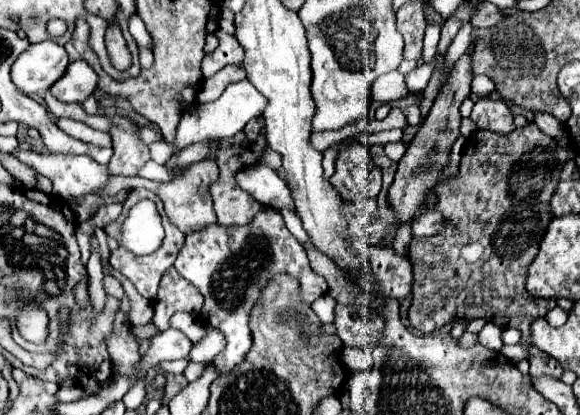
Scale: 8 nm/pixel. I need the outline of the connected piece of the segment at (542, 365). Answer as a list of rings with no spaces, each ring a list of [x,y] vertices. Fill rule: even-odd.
[[[524,347],[524,351],[526,351],[528,361],[530,361],[530,375],[532,377],[542,375],[542,373],[548,373],[548,375],[552,375],[552,377],[558,379],[562,375],[564,369],[548,353],[544,353],[540,349],[534,349],[534,347]]]

